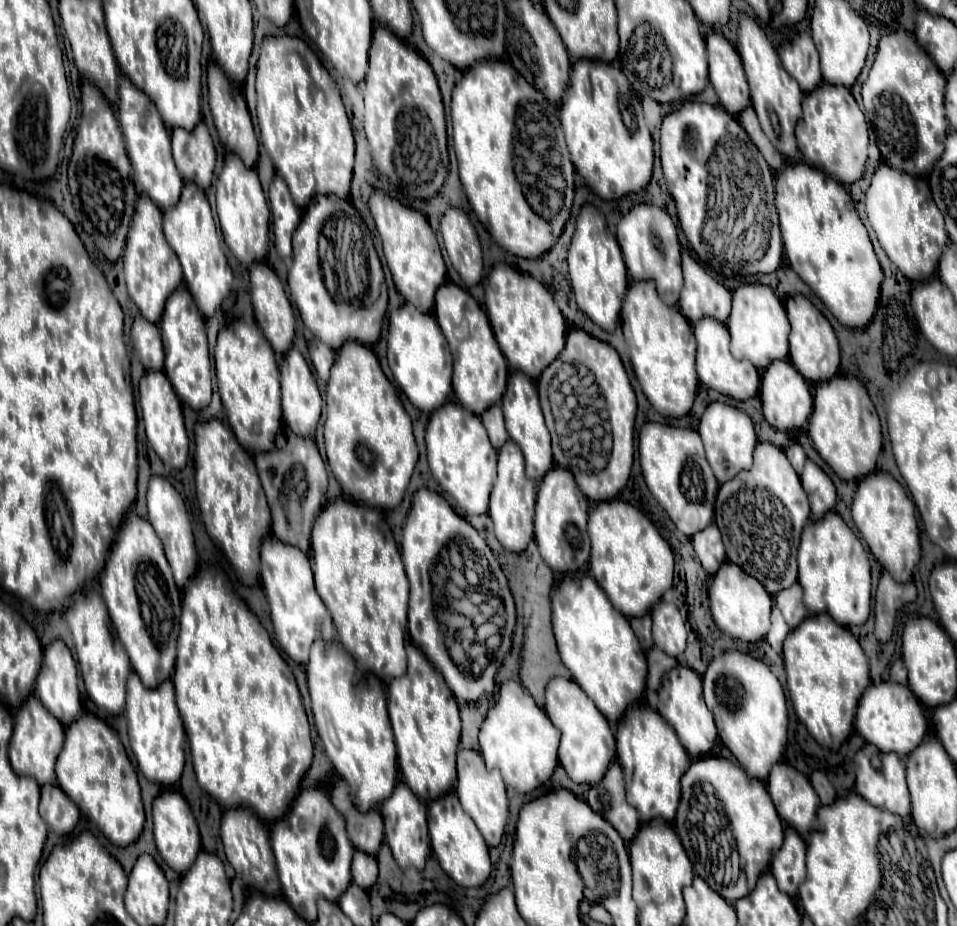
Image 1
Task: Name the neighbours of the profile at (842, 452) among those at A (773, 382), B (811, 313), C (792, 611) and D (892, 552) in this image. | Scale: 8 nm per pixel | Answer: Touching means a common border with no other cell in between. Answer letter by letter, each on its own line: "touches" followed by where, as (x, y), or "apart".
A: touches (812, 406)
B: touches (826, 379)
C: apart
D: touches (866, 474)

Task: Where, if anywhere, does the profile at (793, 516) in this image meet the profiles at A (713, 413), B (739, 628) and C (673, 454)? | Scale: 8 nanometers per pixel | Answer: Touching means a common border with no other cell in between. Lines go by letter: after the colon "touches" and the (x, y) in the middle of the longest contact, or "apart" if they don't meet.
A: touches (745, 468)
B: touches (751, 575)
C: touches (714, 502)

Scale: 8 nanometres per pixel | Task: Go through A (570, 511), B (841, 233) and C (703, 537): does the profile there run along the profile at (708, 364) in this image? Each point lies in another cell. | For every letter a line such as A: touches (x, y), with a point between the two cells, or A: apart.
A: apart
B: apart
C: apart

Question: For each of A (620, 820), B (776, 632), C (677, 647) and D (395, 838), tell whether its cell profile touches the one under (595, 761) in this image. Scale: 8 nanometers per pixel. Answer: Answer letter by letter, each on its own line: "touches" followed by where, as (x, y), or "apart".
A: touches (604, 773)
B: apart
C: apart
D: apart

